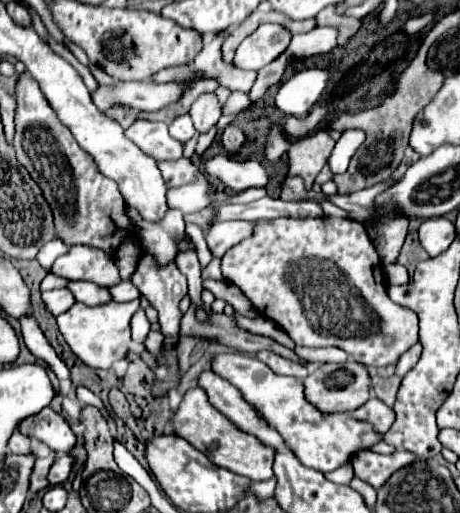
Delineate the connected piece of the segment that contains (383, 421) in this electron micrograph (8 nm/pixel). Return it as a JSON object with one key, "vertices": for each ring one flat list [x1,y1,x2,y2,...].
{"vertices":[[372,397,372,399,368,399,368,403,364,403,360,409,356,409,352,413,352,417,358,421,370,423,378,435,384,435,392,427,394,411,390,407,386,407,380,399]]}

